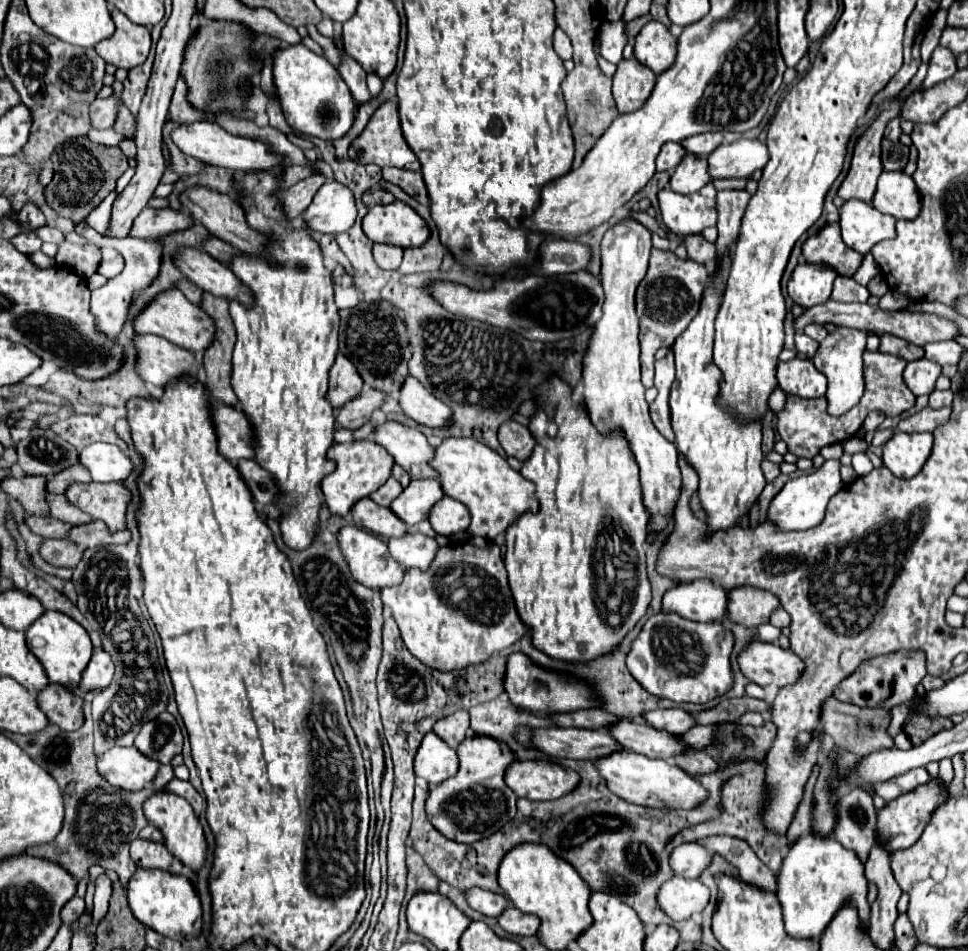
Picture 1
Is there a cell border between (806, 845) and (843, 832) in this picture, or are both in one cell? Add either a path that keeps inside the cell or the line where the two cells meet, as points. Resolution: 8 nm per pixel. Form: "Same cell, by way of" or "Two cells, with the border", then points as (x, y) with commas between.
Two cells, with the border (832, 835), (846, 849), (854, 850), (854, 853), (857, 853), (857, 856), (864, 863)

